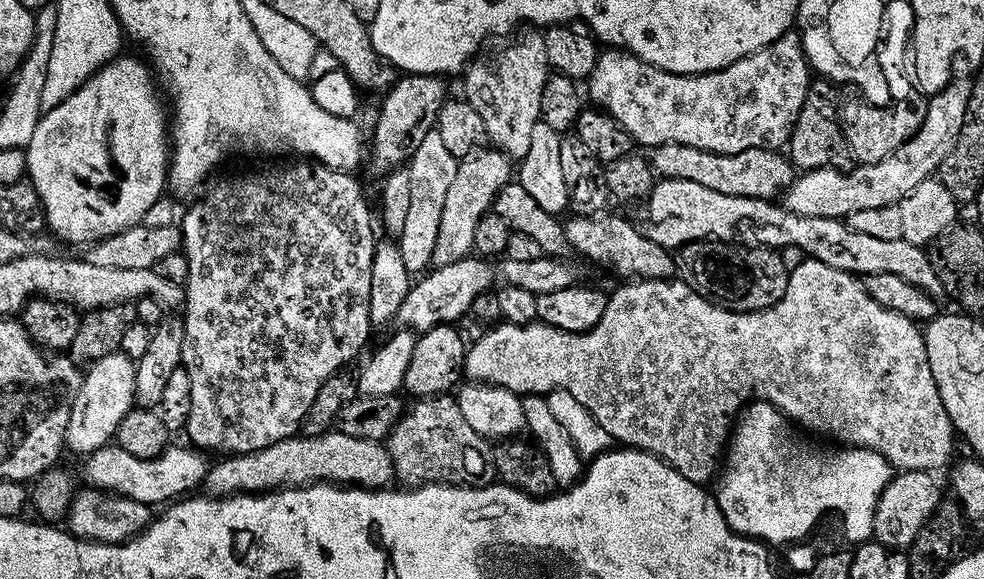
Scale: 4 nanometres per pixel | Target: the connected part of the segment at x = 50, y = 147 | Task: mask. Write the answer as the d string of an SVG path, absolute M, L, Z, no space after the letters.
M116 56L58 106L43 113L38 126L34 126L34 138L30 138L26 149L27 179L32 181L40 196L47 227L57 241L87 246L132 228L143 221L146 210L150 210L165 191L170 163L166 112L156 101L152 80L148 77L150 68L144 64L139 64L132 56Z

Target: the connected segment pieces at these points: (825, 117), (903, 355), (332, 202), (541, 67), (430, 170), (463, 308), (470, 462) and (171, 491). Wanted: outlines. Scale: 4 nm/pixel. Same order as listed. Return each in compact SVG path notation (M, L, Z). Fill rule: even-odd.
M816 78L809 83L808 93L802 102L802 110L798 110L798 118L794 122L792 132L788 135L786 145L786 155L792 162L793 169L799 170L801 173L813 172L819 168L839 168L847 170L853 167L854 161L852 154L848 150L848 143L840 129L840 109L838 107L838 99L836 100L835 83L829 82L824 78Z
M805 258L798 267L788 273L788 285L786 294L774 306L770 306L761 312L733 312L727 306L707 300L700 296L683 278L669 278L667 280L637 280L624 282L616 293L611 293L606 302L606 310L602 310L602 318L598 318L598 326L594 326L585 332L566 332L558 330L549 324L533 322L529 324L510 324L507 322L497 323L483 333L464 354L463 375L469 381L481 384L497 384L499 388L505 388L517 394L547 394L556 388L566 390L574 394L578 402L606 430L606 434L612 436L613 441L630 448L639 448L641 452L654 454L660 460L665 460L671 468L678 470L682 478L690 478L690 482L704 486L707 480L717 475L718 465L726 452L726 445L730 439L730 433L734 427L734 421L742 406L753 400L764 400L772 404L789 421L795 422L801 429L809 428L812 432L821 432L824 436L833 436L833 441L844 446L853 448L869 448L878 454L882 454L892 465L893 469L905 472L927 472L937 470L944 463L947 465L953 459L952 447L958 444L958 433L952 427L950 418L946 414L946 406L942 406L942 398L938 394L938 386L934 382L934 374L930 370L930 362L924 345L924 333L921 325L915 320L906 318L894 310L886 310L870 298L870 294L864 289L863 283L851 272L834 270L834 266L826 266L826 262L809 260ZM636 304L636 310L632 314L618 312L618 306ZM652 396L660 396L660 400L670 400L672 396L678 396L678 406L652 406Z
M296 158L291 162L293 164L276 162L273 163L276 164L273 168L264 168L261 172L248 172L245 176L232 176L229 180L218 181L212 189L209 187L203 193L205 196L201 200L193 199L193 204L185 212L183 209L182 219L178 224L182 251L188 260L188 277L182 285L184 341L180 355L181 365L190 378L190 412L186 433L188 432L189 438L193 440L191 443L197 449L207 450L209 453L244 456L247 452L262 450L282 438L297 435L304 423L304 416L310 410L310 402L314 402L314 394L318 394L322 382L348 366L344 364L350 363L368 340L374 237L372 238L372 220L368 217L368 204L364 201L360 184L348 170L328 168L307 158Z
M524 31L528 32L522 33L513 44L489 56L477 55L462 73L463 99L478 110L486 128L487 141L514 162L524 159L534 126L541 123L542 86L546 86L550 75L543 31Z
M433 130L426 134L426 138L422 138L422 146L414 150L406 165L410 180L410 210L398 237L398 245L409 274L423 273L432 261L434 238L438 236L438 222L442 220L442 202L446 202L446 190L450 190L457 163L458 158L446 150L440 133Z
M541 254L538 258L530 258L530 262L521 259L510 259L507 256L496 263L484 258L465 258L458 262L450 262L441 268L433 267L425 271L411 285L399 310L398 320L405 329L417 333L432 328L435 324L452 324L459 321L471 309L474 298L485 295L496 282L496 285L517 288L533 293L535 297L550 294L553 288L570 288L577 281L576 272L563 259Z
M441 394L439 396L426 396L423 398L416 398L411 401L412 405L405 407L400 414L400 421L392 427L392 432L388 436L386 441L386 447L388 450L388 457L392 460L392 471L395 479L401 480L401 485L408 488L418 488L422 484L458 484L461 486L479 486L489 479L490 476L490 444L485 437L479 436L475 430L467 424L466 418L462 418L462 410L460 405L456 403L455 399L451 395Z
M107 444L87 455L84 474L91 483L89 485L101 491L128 497L149 506L163 505L189 493L186 491L194 487L197 489L208 476L209 457L193 447L187 447L170 444L152 459L138 459L129 451L122 450L120 445Z

